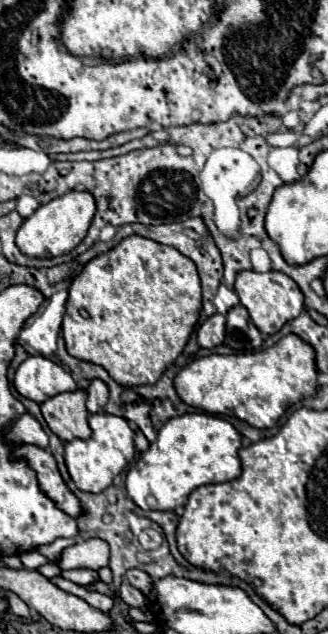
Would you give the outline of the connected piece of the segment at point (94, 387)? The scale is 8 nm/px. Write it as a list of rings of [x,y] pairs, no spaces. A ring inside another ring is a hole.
[[[98,378],[92,380],[88,386],[88,412],[90,414],[102,412],[106,402],[108,402],[108,386]]]

